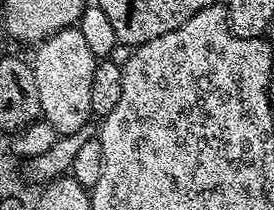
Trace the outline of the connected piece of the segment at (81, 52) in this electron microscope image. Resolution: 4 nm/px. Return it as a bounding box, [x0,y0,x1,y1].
[31,27,98,136]

